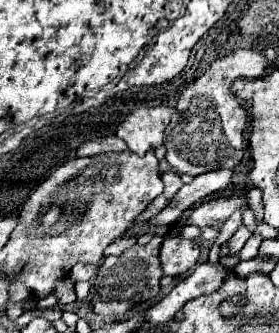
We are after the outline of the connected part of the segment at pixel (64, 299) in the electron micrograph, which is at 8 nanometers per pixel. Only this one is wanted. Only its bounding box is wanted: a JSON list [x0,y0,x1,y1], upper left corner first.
[54,278,77,305]

